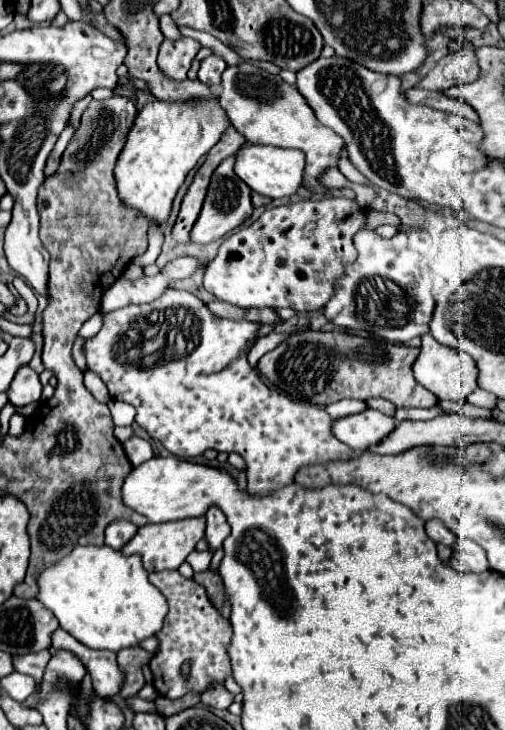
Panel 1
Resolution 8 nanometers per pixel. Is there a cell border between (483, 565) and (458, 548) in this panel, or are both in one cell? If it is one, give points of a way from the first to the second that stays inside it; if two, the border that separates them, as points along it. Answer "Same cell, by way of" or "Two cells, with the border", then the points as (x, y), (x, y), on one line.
Same cell, by way of (476, 549)

